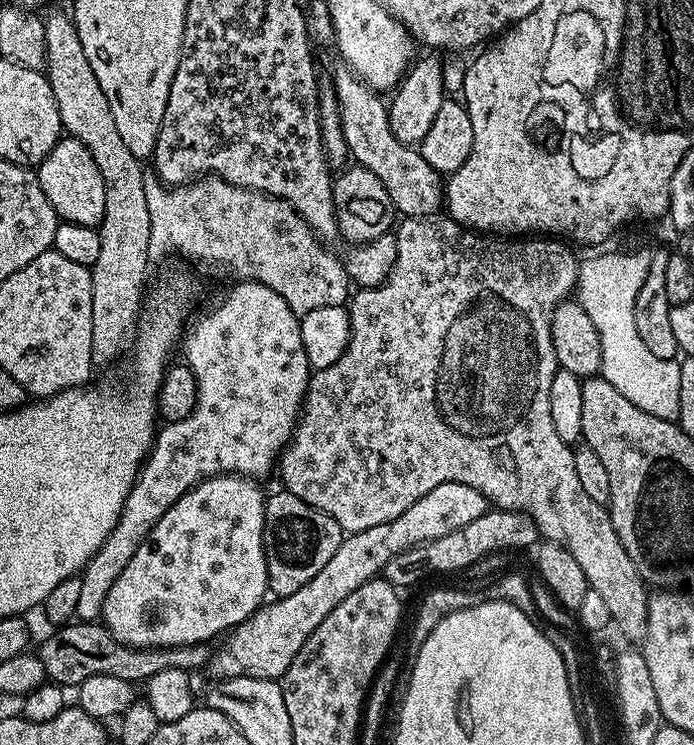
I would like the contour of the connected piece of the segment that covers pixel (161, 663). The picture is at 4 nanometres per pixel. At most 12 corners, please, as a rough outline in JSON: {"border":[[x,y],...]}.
{"border":[[69,622],[41,642],[45,677],[98,674],[136,686],[162,670],[195,673],[207,643],[131,648],[100,622]]}

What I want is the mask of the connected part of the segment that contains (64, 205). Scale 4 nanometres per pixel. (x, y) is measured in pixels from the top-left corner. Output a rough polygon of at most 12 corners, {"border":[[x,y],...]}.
{"border":[[61,138],[38,165],[61,221],[99,228],[106,186],[90,150]]}

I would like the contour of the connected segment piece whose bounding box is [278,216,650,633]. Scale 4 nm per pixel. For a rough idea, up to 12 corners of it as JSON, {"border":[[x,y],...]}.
{"border":[[401,219],[283,487],[351,534],[444,484],[612,624],[649,589],[550,418],[560,238]]}

